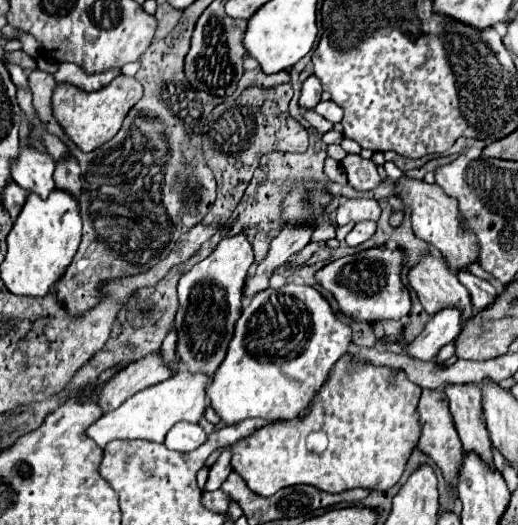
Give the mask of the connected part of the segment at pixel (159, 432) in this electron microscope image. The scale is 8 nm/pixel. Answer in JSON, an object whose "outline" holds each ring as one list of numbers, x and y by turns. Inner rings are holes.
{"outline":[[180,370,172,378,150,386,146,390,140,390,138,394,130,396,122,406,116,410,102,414,88,430,86,436,92,438,98,446,106,448,112,440,150,440,150,442,164,442,166,432,180,420,186,422,198,422,206,408,206,374,192,374,188,370]]}

